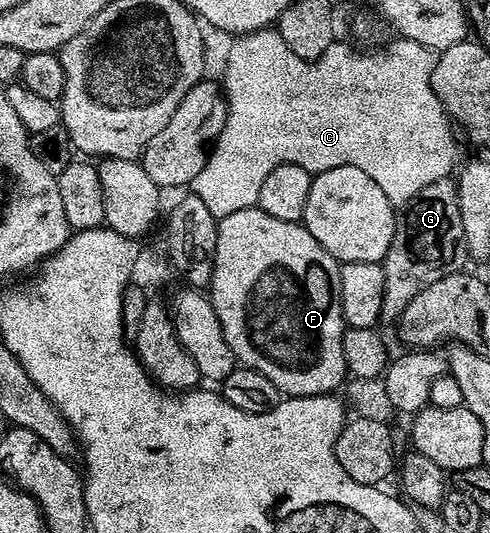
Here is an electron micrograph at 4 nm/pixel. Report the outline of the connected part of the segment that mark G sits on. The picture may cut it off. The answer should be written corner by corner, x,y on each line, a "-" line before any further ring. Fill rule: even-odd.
449,179
427,183
427,187
423,187
423,191
419,191
419,195
415,195
400,210
395,235
391,239
391,247
387,247
387,255
381,265
381,270
385,276
381,321
385,323
387,321
396,322
407,302
415,299
415,295
419,295
419,291
423,291
423,287
431,287
431,283
439,283
439,279
443,279
448,273
458,272
459,265
453,261
466,260
466,257
456,184

